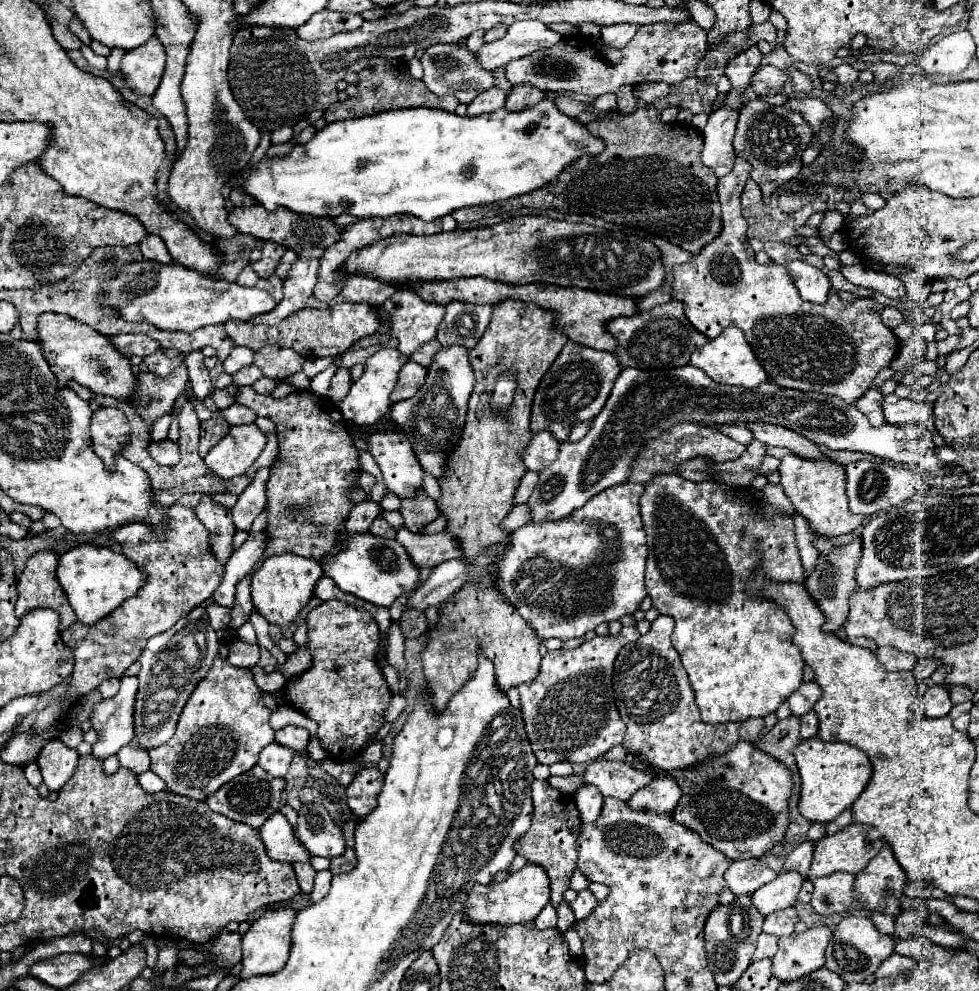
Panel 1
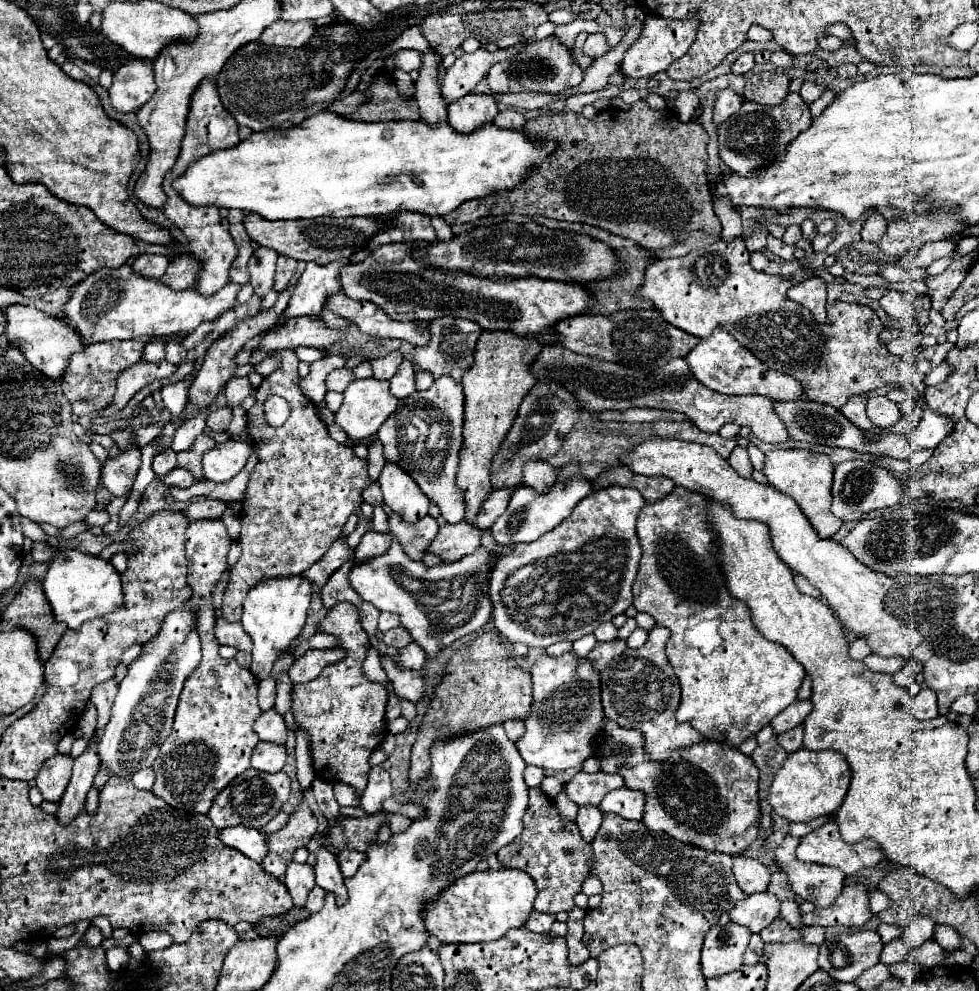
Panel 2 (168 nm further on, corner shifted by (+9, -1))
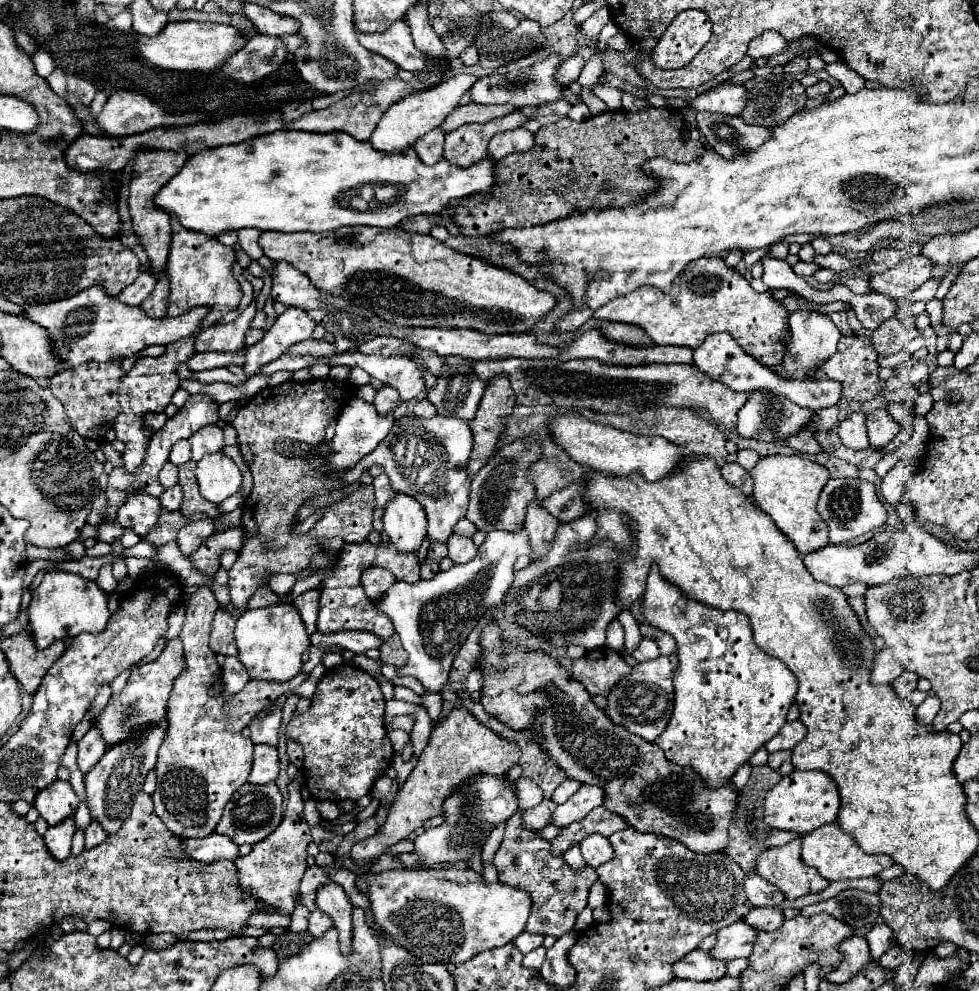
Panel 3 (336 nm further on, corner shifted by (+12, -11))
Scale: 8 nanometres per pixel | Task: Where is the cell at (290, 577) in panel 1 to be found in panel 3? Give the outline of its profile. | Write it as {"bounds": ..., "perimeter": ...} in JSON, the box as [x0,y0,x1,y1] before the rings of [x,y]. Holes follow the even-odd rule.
{"bounds":[235,603,309,681],"perimeter":[[[277,603],[263,609],[249,609],[237,619],[235,641],[239,661],[247,667],[251,679],[287,681],[301,671],[301,655],[309,647],[309,635],[303,627],[299,611],[291,603]]]}

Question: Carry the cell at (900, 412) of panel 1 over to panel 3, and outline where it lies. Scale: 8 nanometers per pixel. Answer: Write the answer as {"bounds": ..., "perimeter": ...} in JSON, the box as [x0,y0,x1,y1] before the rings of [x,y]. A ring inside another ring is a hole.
{"bounds":[867,409,899,447],"perimeter":[[[875,409],[867,415],[867,431],[871,447],[885,447],[899,431],[899,425],[885,409]]]}

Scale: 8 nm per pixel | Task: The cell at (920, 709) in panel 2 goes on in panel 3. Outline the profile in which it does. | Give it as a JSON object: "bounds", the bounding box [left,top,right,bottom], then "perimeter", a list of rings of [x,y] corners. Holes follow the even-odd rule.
{"bounds":[917,693,939,725],"perimeter":[[[929,693],[927,699],[917,707],[917,721],[921,725],[931,725],[937,711],[939,711],[939,699],[933,693]]]}

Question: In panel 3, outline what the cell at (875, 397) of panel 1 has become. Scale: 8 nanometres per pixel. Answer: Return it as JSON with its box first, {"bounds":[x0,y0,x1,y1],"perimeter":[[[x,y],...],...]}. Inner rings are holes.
{"bounds":[839,413,869,449],"perimeter":[[[851,413],[839,423],[839,439],[849,449],[867,449],[869,437],[863,413]]]}

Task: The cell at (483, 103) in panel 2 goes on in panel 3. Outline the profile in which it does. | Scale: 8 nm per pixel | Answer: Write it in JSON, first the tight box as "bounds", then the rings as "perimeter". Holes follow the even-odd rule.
{"bounds":[445,111,525,165],"perimeter":[[[515,111],[487,123],[467,123],[445,135],[445,159],[453,165],[471,165],[487,155],[487,143],[495,133],[519,127],[525,115]]]}

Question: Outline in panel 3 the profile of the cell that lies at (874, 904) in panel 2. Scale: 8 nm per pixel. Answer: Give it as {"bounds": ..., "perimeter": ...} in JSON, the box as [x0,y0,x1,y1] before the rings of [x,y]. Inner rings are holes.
{"bounds":[807,889,879,929],"perimeter":[[[859,889],[841,891],[837,897],[819,901],[815,905],[807,905],[807,915],[817,913],[831,913],[833,917],[841,919],[843,923],[851,925],[853,929],[861,929],[873,925],[879,917],[879,897],[875,893],[865,893]]]}

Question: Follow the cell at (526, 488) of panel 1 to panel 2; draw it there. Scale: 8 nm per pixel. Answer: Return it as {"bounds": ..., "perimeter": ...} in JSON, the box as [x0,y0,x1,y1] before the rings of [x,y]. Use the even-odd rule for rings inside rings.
{"bounds":[472,489,514,529],"perimeter":[[[500,489],[500,491],[490,493],[490,497],[486,497],[486,501],[482,503],[482,509],[478,517],[472,521],[472,525],[478,529],[490,529],[490,525],[506,511],[512,491],[514,489]]]}

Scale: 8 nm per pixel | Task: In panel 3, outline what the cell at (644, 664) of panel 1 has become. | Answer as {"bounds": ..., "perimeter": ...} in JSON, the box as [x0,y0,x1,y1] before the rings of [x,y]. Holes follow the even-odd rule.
{"bounds":[605,655,677,741],"perimeter":[[[659,655],[657,659],[637,663],[629,675],[623,675],[619,683],[615,683],[607,697],[605,713],[607,717],[625,727],[633,735],[641,735],[647,741],[655,741],[667,727],[669,717],[673,713],[673,679],[671,671],[677,665],[677,655]]]}

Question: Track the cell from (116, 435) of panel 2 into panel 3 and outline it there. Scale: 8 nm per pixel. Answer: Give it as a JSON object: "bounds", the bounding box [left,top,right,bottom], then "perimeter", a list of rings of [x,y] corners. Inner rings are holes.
{"bounds":[107,395,219,521],"perimeter":[[[191,395],[189,401],[159,429],[151,435],[149,443],[147,443],[147,451],[145,451],[145,459],[143,463],[133,471],[129,473],[125,467],[113,467],[113,471],[109,473],[109,485],[107,485],[107,519],[113,521],[115,519],[115,511],[119,507],[119,503],[123,503],[123,493],[131,491],[131,489],[141,489],[141,491],[147,491],[149,495],[155,495],[159,497],[165,489],[161,487],[157,475],[161,471],[161,467],[169,461],[169,453],[171,453],[171,447],[179,441],[179,439],[189,439],[195,431],[199,431],[201,427],[205,425],[213,425],[219,421],[219,403],[215,403],[209,395]]]}

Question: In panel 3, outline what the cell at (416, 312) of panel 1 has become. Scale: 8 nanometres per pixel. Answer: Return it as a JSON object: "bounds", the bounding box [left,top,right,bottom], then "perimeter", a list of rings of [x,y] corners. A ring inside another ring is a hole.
{"bounds":[375,385,401,413],"perimeter":[[[383,385],[381,389],[377,389],[377,395],[375,395],[375,409],[377,409],[379,413],[393,411],[399,403],[401,403],[401,399],[399,399],[399,393],[397,393],[395,387]]]}

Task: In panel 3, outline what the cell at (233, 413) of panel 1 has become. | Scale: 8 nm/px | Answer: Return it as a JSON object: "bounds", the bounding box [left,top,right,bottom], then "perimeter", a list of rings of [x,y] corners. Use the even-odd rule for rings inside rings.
{"bounds":[191,425,223,461],"perimeter":[[[207,425],[199,429],[191,439],[191,459],[199,461],[207,453],[217,453],[223,449],[223,429],[219,425]]]}

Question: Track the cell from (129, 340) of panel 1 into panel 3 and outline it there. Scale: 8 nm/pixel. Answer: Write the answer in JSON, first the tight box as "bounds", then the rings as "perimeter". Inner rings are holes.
{"bounds":[41,359,123,441],"perimeter":[[[113,359],[113,361],[105,361],[105,363],[93,361],[93,363],[83,363],[79,367],[69,367],[69,369],[57,373],[53,379],[43,381],[41,385],[49,387],[55,393],[55,397],[63,403],[71,425],[77,429],[77,433],[81,437],[101,441],[105,437],[105,431],[111,427],[111,423],[115,419],[115,411],[119,411],[115,395],[117,395],[121,377],[123,377],[121,359]],[[85,395],[89,395],[91,399],[85,399]]]}

